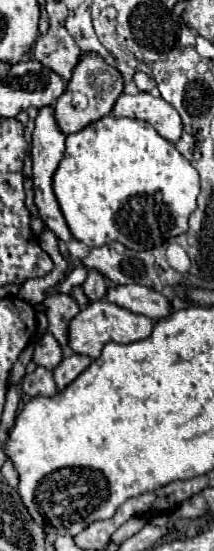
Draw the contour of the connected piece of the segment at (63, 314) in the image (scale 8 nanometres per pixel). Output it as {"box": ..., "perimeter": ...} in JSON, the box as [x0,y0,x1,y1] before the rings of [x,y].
{"box":[43,292,79,346],"perimeter":[[[53,292],[43,302],[47,306],[47,320],[49,320],[49,332],[59,340],[61,346],[67,344],[67,324],[71,318],[79,312],[79,306],[71,294]]]}

